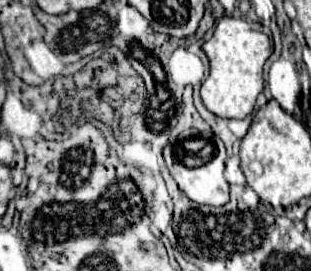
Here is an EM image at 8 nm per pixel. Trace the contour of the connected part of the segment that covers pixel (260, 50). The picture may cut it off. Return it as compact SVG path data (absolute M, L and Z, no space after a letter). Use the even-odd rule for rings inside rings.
M222 17L214 29L214 35L202 45L202 51L210 61L210 75L202 83L200 95L208 111L226 119L244 119L254 111L256 97L264 89L262 67L272 55L272 39L256 31L252 23L236 17Z

